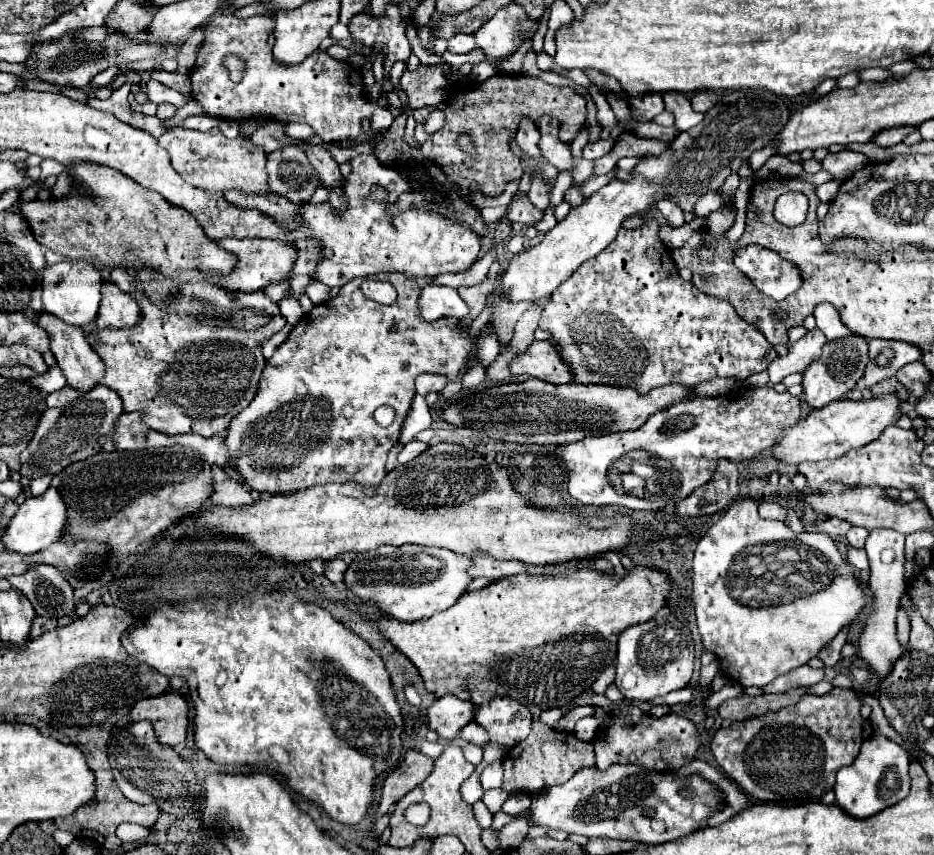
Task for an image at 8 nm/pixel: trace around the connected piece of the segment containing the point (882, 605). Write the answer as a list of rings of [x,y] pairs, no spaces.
[[[893,530],[871,532],[867,538],[867,544],[865,544],[865,552],[871,562],[869,588],[873,592],[873,602],[871,602],[873,614],[869,616],[869,620],[861,632],[859,648],[861,648],[861,656],[867,660],[867,664],[871,666],[877,680],[883,680],[887,676],[889,668],[893,668],[897,656],[901,656],[901,652],[903,652],[897,642],[897,636],[895,636],[895,614],[899,610],[901,596],[907,588],[905,574],[903,574],[903,564],[905,564],[903,544],[905,544],[905,536],[899,532],[893,532]]]

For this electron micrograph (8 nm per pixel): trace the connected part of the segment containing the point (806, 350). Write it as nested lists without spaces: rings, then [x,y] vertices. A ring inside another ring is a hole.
[[[815,328],[815,330],[807,332],[795,344],[791,344],[789,354],[779,356],[773,360],[773,364],[769,364],[767,372],[769,372],[771,384],[781,382],[789,374],[803,372],[811,362],[815,362],[821,356],[821,348],[825,342],[827,342],[825,334],[819,328]]]

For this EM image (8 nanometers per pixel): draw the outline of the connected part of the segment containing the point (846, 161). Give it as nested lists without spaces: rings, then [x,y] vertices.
[[[843,150],[837,154],[827,154],[821,160],[823,170],[827,170],[833,180],[847,180],[849,176],[853,176],[853,172],[857,172],[857,168],[865,166],[867,158],[861,152],[853,152],[853,150]]]

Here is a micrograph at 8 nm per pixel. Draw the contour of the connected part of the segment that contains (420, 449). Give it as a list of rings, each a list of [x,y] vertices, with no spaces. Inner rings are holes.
[[[411,440],[411,442],[409,442],[409,444],[405,444],[405,446],[403,446],[403,450],[399,452],[399,464],[407,464],[409,460],[417,458],[419,454],[423,454],[427,448],[429,448],[429,444],[423,444],[423,442]]]

